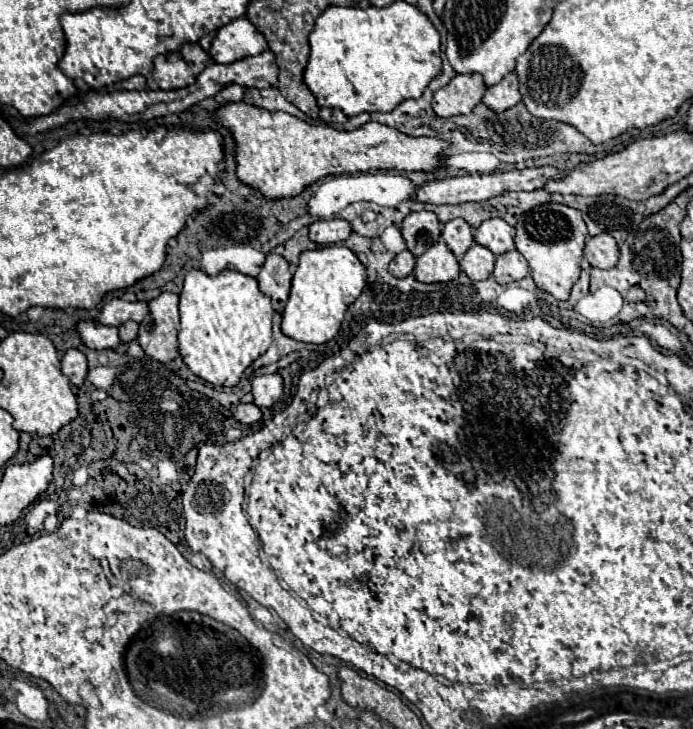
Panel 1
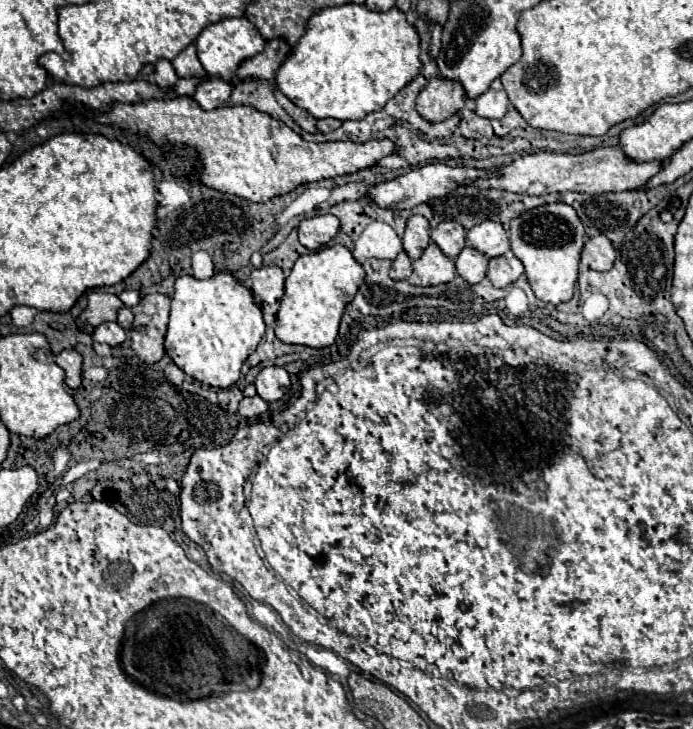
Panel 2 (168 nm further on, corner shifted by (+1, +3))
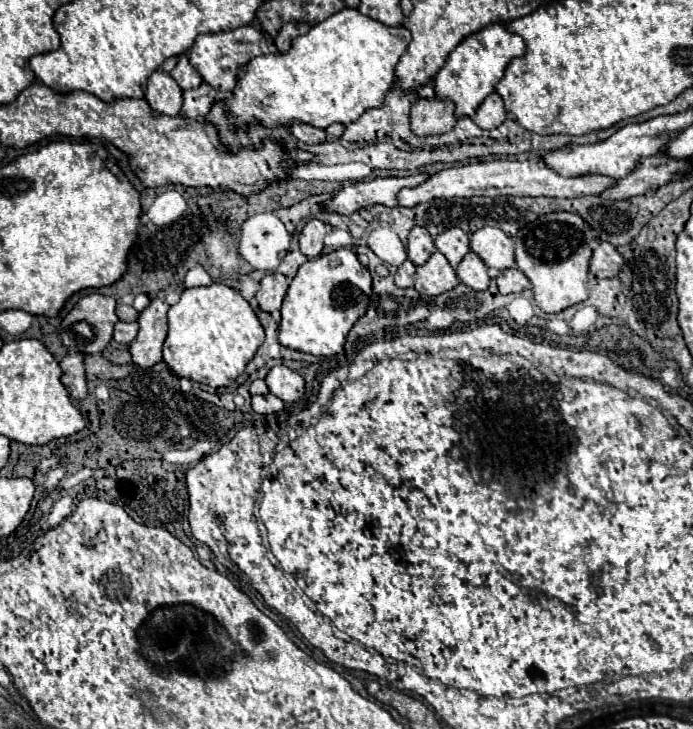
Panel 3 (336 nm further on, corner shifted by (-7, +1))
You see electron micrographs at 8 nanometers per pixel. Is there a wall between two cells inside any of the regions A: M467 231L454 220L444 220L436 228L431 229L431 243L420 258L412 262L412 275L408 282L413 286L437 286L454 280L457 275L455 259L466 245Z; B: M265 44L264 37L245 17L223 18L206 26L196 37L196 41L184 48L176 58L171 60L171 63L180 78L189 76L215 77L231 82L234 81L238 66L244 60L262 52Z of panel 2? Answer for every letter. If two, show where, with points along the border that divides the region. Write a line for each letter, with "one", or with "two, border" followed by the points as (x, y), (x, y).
A: two, border (431, 242), (433, 241), (454, 261)
B: two, border (194, 43), (197, 57), (207, 76)

